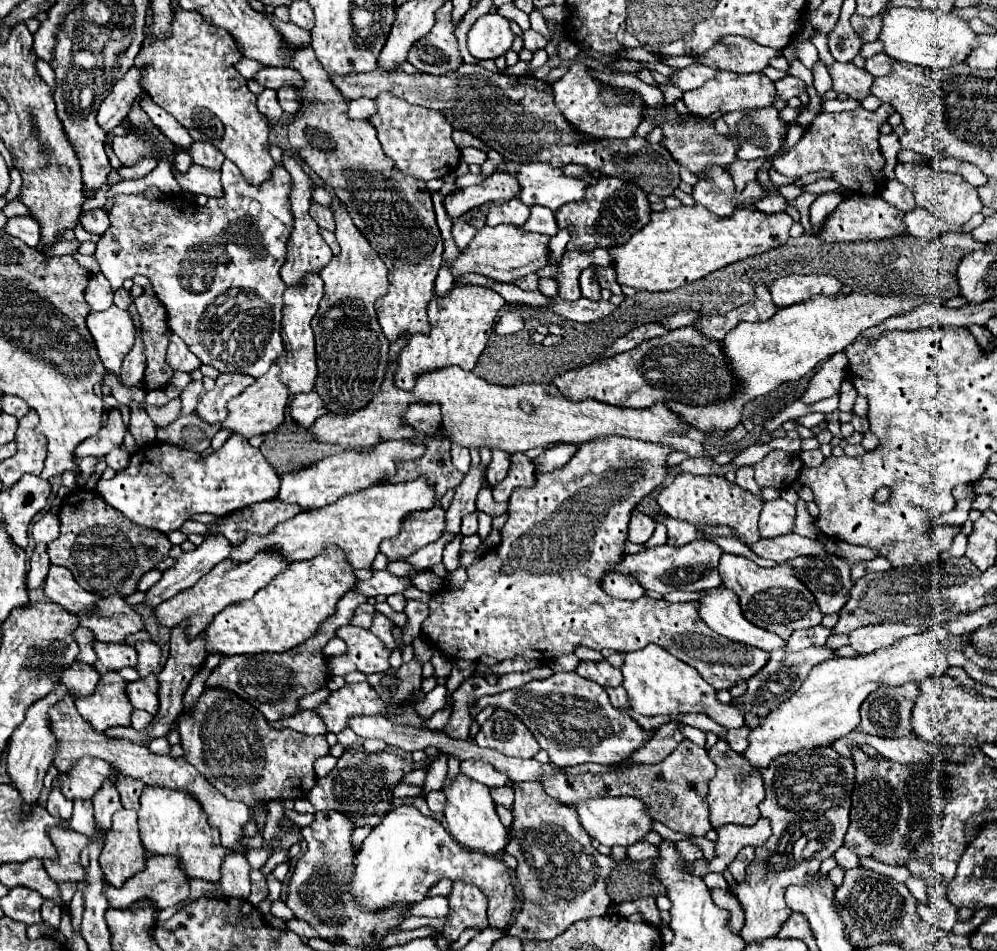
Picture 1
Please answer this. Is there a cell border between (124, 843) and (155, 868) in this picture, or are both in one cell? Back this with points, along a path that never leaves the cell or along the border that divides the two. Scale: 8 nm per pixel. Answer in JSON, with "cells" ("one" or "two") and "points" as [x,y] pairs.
{"cells":"two","points":[[108,886],[122,888],[126,881],[129,881],[136,873],[145,869],[148,855]]}

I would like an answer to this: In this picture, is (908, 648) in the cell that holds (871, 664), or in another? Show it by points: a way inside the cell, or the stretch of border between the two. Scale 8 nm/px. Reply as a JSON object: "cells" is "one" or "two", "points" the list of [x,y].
{"cells":"one","points":[[889,660]]}

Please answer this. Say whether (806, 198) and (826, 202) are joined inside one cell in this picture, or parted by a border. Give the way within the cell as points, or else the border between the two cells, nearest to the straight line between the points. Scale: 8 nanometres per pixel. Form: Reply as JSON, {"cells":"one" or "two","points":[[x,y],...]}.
{"cells":"two","points":[[812,233],[810,223],[810,205],[812,205],[812,203],[816,201],[816,197],[818,197],[819,195]]}

